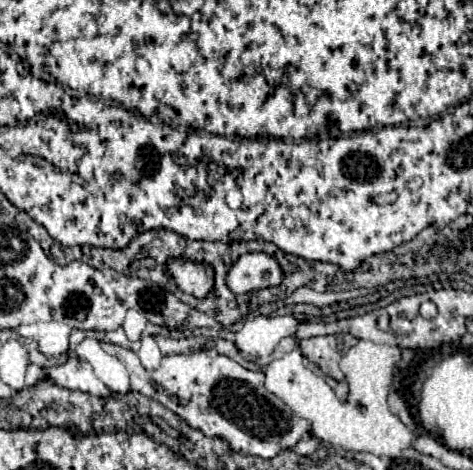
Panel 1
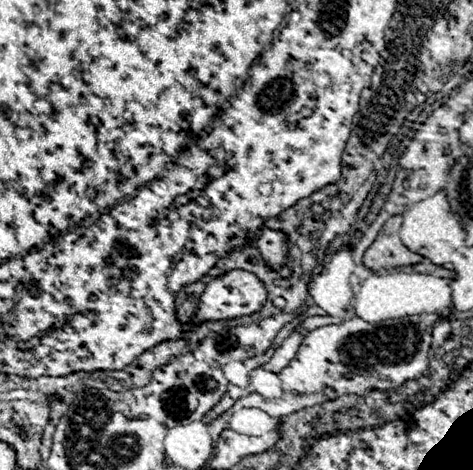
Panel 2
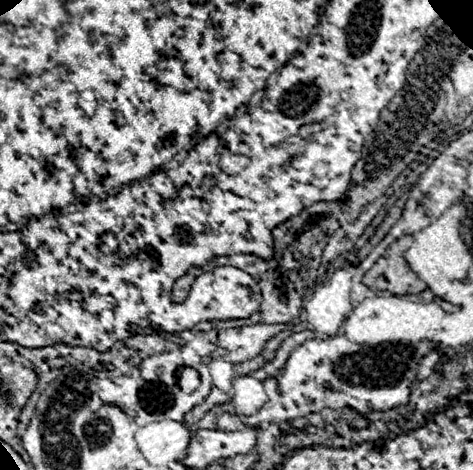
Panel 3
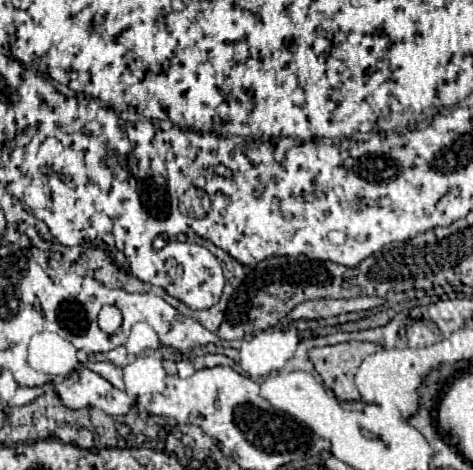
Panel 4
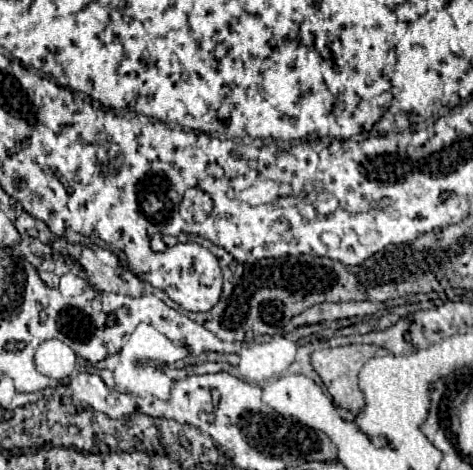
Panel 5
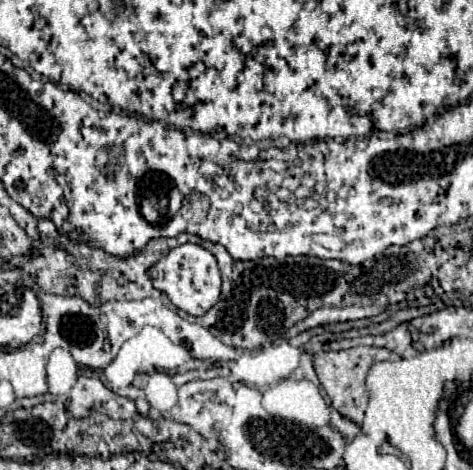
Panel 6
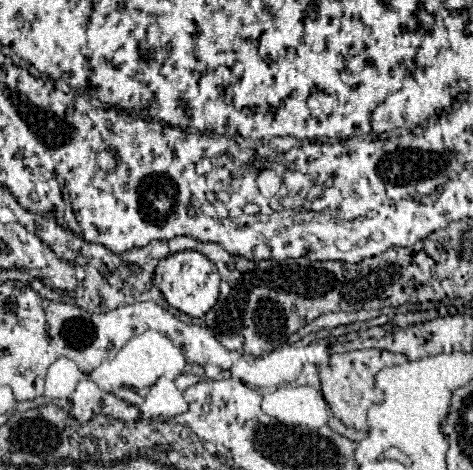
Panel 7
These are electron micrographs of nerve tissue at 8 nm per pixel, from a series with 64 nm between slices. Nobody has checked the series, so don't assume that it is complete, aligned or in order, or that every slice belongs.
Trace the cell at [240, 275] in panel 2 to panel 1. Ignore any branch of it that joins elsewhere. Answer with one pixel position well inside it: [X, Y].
[196, 279]

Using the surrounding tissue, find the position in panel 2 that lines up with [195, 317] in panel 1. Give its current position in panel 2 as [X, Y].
[267, 322]

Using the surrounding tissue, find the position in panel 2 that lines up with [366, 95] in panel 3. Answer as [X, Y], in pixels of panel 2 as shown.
[345, 78]

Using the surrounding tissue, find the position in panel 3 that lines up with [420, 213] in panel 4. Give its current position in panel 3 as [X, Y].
[367, 104]

